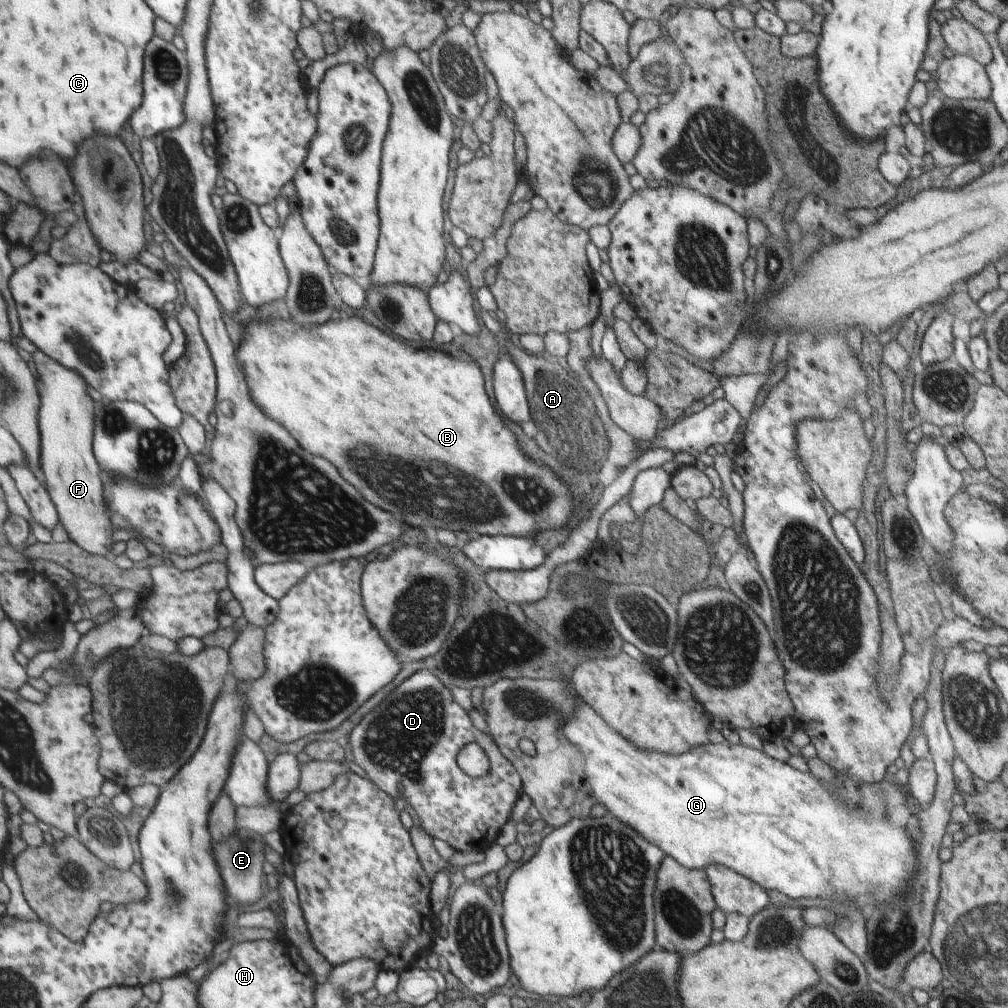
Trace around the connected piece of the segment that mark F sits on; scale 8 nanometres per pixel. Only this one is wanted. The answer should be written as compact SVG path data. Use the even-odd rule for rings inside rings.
M37 348L31 353L32 360L36 365L37 372L41 374L41 381L45 391L41 396L40 406L40 429L42 432L41 464L40 467L46 478L46 487L50 492L53 502L58 508L60 522L67 531L68 537L75 545L95 556L109 556L113 552L113 536L115 530L109 503L107 490L104 488L101 478L101 466L95 460L94 438L95 438L95 408L97 404L87 396L88 382L73 369L65 368L60 362L52 359L48 354Z

